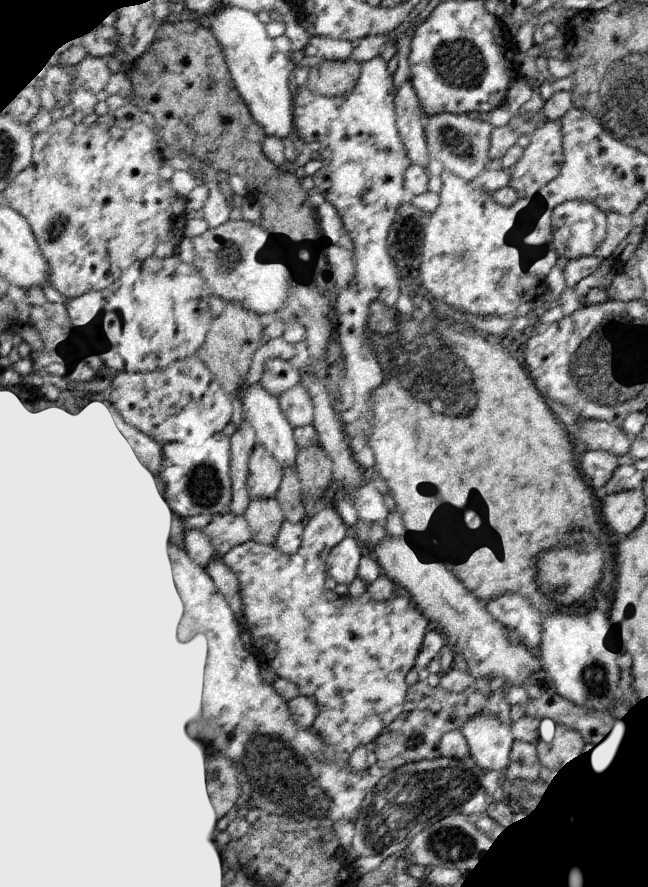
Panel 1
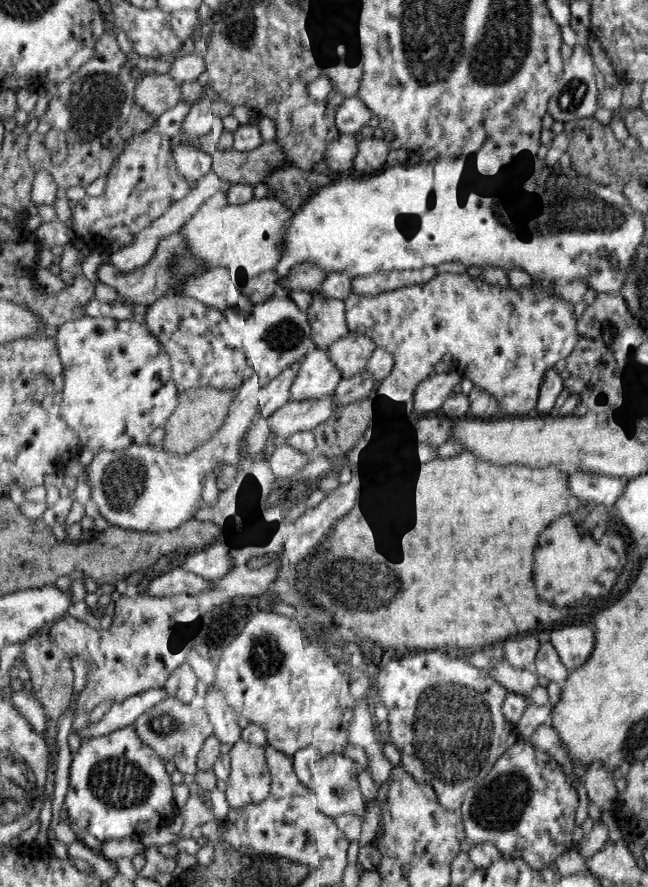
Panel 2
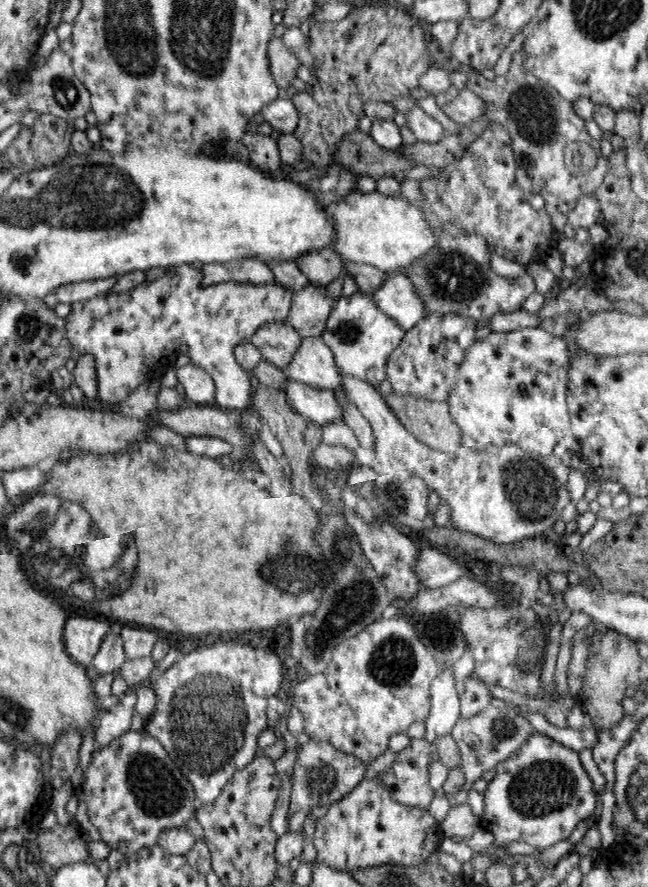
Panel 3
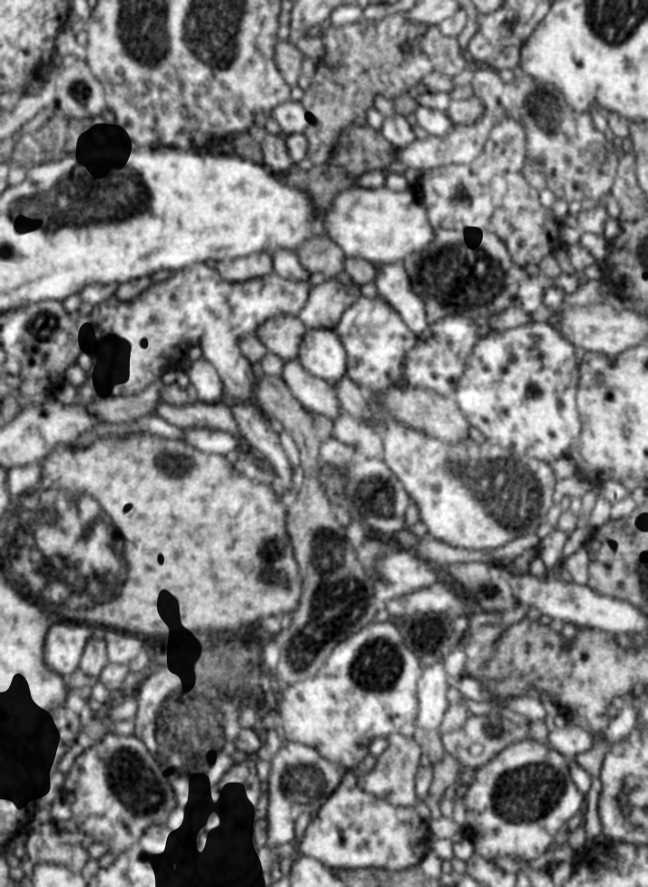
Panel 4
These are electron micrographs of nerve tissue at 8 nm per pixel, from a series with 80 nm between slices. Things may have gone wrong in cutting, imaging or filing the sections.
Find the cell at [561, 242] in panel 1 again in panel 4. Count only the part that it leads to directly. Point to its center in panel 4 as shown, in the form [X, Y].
[301, 780]

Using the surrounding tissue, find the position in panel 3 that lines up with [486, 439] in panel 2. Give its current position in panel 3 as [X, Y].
[148, 433]

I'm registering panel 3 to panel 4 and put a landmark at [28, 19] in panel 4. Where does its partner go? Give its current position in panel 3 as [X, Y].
[14, 22]

